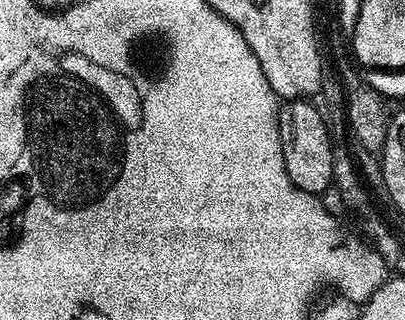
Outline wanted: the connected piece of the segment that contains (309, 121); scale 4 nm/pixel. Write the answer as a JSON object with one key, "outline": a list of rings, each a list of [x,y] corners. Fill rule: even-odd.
{"outline":[[[287,100],[278,111],[278,134],[282,144],[284,167],[292,183],[296,183],[296,187],[304,191],[322,195],[333,182],[336,156],[329,132],[322,127],[322,121],[318,121],[319,114],[313,100]]]}

